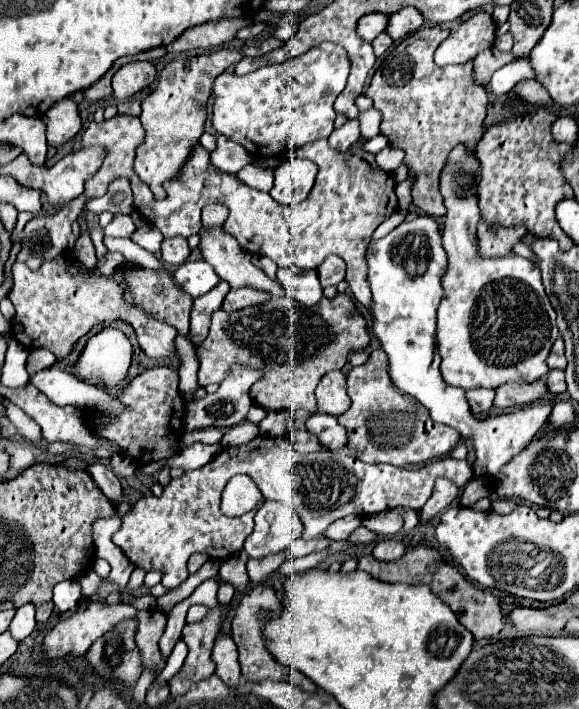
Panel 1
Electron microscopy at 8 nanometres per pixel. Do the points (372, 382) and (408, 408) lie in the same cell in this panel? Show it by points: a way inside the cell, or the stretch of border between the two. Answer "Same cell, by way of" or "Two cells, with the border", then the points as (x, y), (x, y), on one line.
Same cell, by way of (390, 394)

